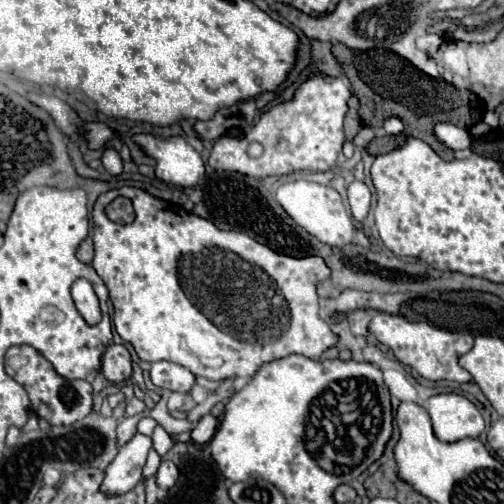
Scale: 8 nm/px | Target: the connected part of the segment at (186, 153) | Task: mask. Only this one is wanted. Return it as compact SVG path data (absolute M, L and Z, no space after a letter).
M136 135L134 141L156 159L156 177L166 183L192 187L204 175L204 163L200 155L184 137L160 141L152 135Z

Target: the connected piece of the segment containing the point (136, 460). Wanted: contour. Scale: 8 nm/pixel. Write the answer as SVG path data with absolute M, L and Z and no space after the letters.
M136 433L128 443L124 443L116 459L106 469L102 491L108 495L120 495L130 491L142 479L142 467L150 449L152 439L140 433Z

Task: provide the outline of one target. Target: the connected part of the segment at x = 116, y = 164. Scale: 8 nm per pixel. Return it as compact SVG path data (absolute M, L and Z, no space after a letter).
M112 147L104 149L104 155L102 155L102 165L104 165L104 169L106 169L110 175L120 175L120 173L122 173L120 155L118 155L118 151L114 151Z

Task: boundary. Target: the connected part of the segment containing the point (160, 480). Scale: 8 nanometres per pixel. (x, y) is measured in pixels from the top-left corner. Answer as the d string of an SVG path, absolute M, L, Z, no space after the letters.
M162 461L160 469L158 469L158 473L156 473L156 483L158 483L162 489L170 489L170 487L176 483L178 475L180 475L180 471L178 471L178 467L176 467L172 461Z

